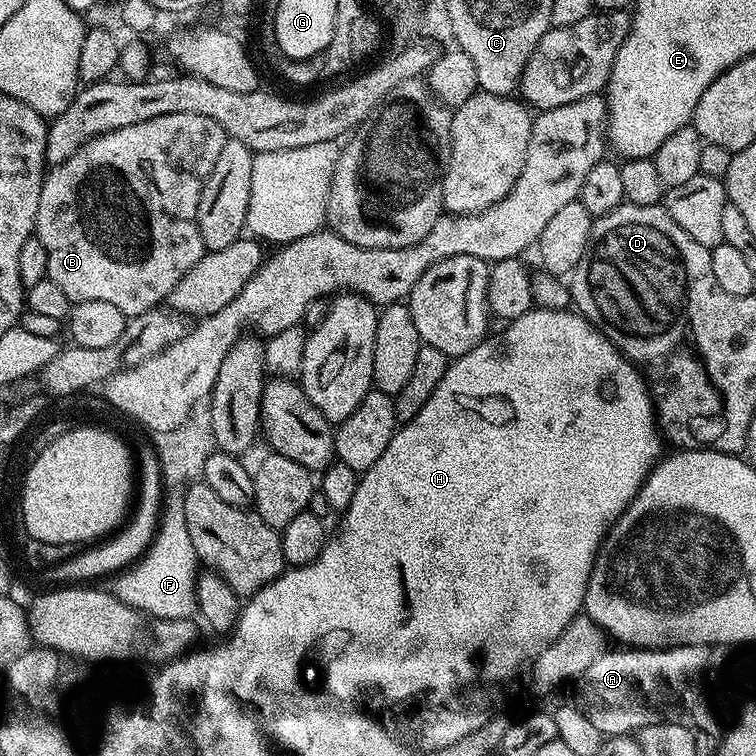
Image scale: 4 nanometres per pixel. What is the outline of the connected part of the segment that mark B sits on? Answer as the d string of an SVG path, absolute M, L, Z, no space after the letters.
M162 114L162 118L150 118L150 122L138 122L138 126L122 126L122 130L96 136L83 144L70 158L66 158L66 162L55 165L44 177L42 194L38 198L38 214L34 233L42 242L42 246L46 246L47 279L58 282L62 294L66 294L66 298L72 304L110 302L118 306L118 310L122 310L122 314L129 318L159 309L163 305L160 303L163 300L165 303L171 297L174 286L182 282L184 275L205 254L202 234L198 230L196 221L198 202L210 170L214 170L214 162L218 162L218 154L222 154L225 139L222 126L218 126L218 122L210 118L204 118L202 114Z

